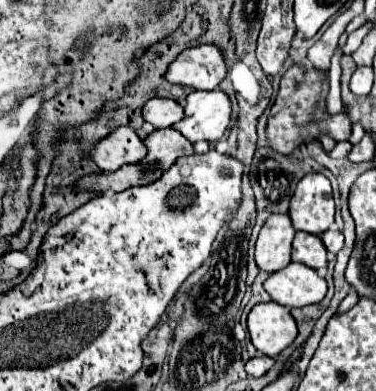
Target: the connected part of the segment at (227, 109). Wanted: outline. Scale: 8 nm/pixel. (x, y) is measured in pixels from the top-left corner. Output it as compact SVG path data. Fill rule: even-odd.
M195 90L187 96L185 118L173 124L187 140L217 142L231 124L231 100L223 90L201 92Z

